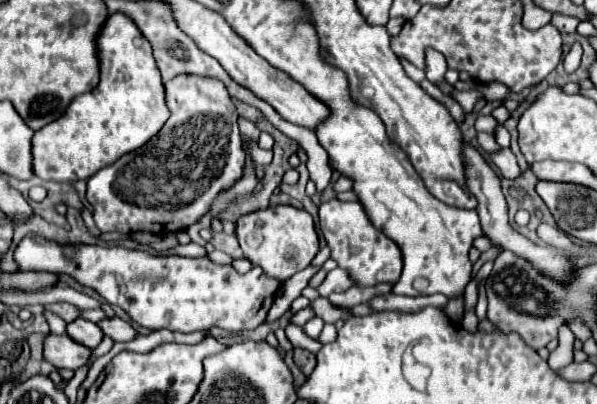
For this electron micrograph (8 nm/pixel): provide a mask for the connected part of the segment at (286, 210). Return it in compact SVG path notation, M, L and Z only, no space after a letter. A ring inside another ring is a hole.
M276 205L240 217L236 225L236 235L244 257L250 259L252 265L262 267L266 275L278 281L286 281L294 273L306 269L318 253L318 235L314 229L312 215L290 205Z

